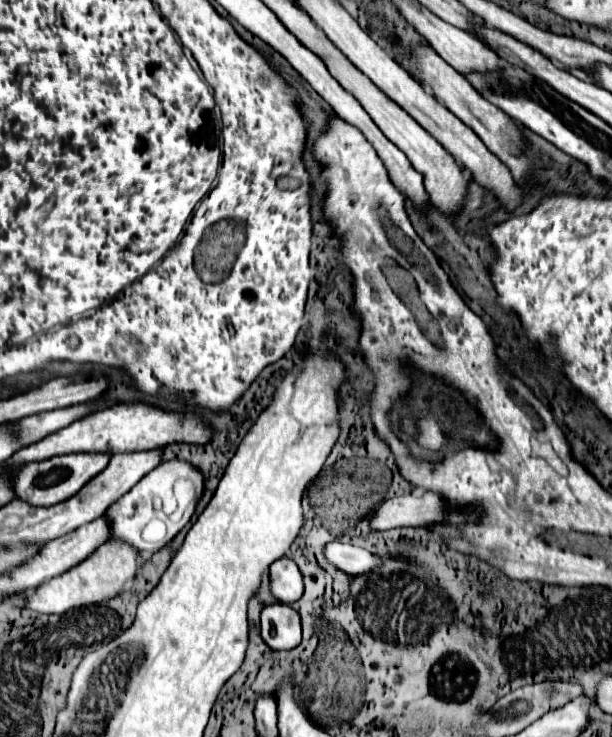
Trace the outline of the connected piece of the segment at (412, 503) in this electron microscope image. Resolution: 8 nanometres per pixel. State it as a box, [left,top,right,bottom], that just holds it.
[369,492,443,532]

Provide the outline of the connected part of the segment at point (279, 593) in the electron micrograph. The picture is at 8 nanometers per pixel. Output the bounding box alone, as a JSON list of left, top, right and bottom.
[271,558,303,604]

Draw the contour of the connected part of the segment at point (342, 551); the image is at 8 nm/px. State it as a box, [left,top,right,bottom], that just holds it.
[323,540,377,576]

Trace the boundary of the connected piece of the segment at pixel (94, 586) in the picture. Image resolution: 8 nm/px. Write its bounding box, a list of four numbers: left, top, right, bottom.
[25,544,137,614]

